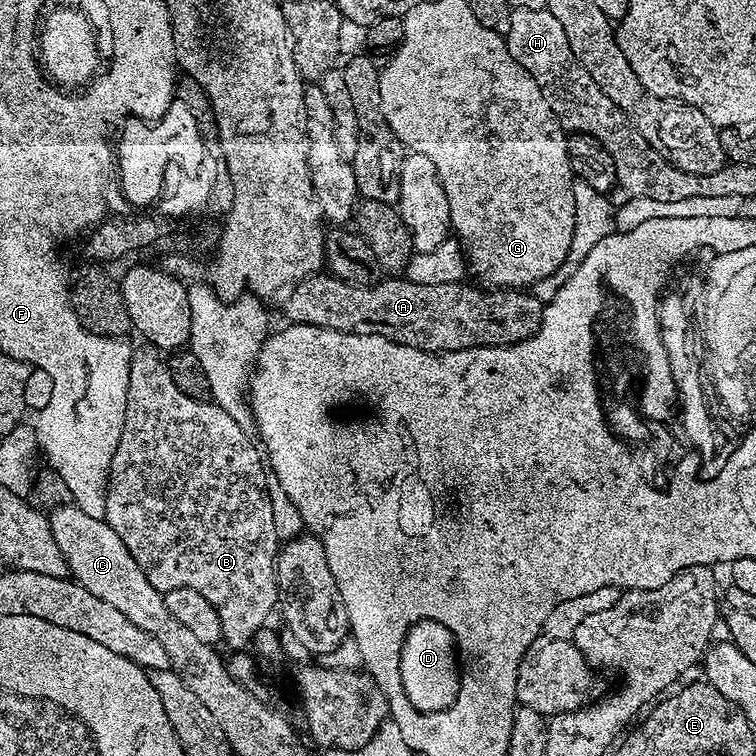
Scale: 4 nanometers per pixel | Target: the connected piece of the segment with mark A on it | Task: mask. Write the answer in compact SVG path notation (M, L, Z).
M317 274L304 280L297 280L291 285L290 291L283 297L284 316L285 321L294 324L342 330L346 334L378 334L399 344L435 353L497 344L517 344L519 340L528 339L536 331L544 313L544 304L537 296L532 295L531 291L480 288L471 288L468 282L422 286L407 278L381 278L377 284L354 286L342 282L331 274Z

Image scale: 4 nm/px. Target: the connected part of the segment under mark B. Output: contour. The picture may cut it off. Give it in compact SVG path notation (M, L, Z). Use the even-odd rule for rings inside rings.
M144 346L144 349L133 351L132 361L130 362L130 386L128 387L128 397L126 398L126 422L122 430L122 438L118 442L118 450L112 459L112 465L108 471L108 489L106 490L106 510L104 511L104 519L108 521L108 525L114 530L114 534L118 534L118 538L122 538L122 542L126 542L126 550L130 550L130 554L134 558L134 562L138 562L138 566L142 566L142 574L146 574L146 578L150 578L150 586L154 586L159 592L165 593L170 590L178 590L179 588L189 588L190 590L198 590L198 594L202 594L202 598L206 598L206 602L210 602L210 606L214 606L214 610L218 610L218 622L222 622L222 630L220 631L223 643L229 644L229 649L244 650L255 641L256 633L269 623L268 615L277 607L277 585L276 585L276 559L278 553L278 541L274 532L274 510L270 510L270 498L268 497L268 481L269 473L266 471L265 461L262 459L262 452L259 447L247 436L245 425L240 424L234 418L230 418L230 414L226 410L222 410L214 402L208 400L195 400L186 394L182 394L182 390L178 390L178 386L174 386L174 378L170 371L166 360L163 360L161 353L151 346Z

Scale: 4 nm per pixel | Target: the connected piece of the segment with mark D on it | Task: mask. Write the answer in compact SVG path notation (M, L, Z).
M433 620L412 625L400 655L403 689L410 704L420 712L441 712L452 707L460 693L460 668L455 637L448 628Z

